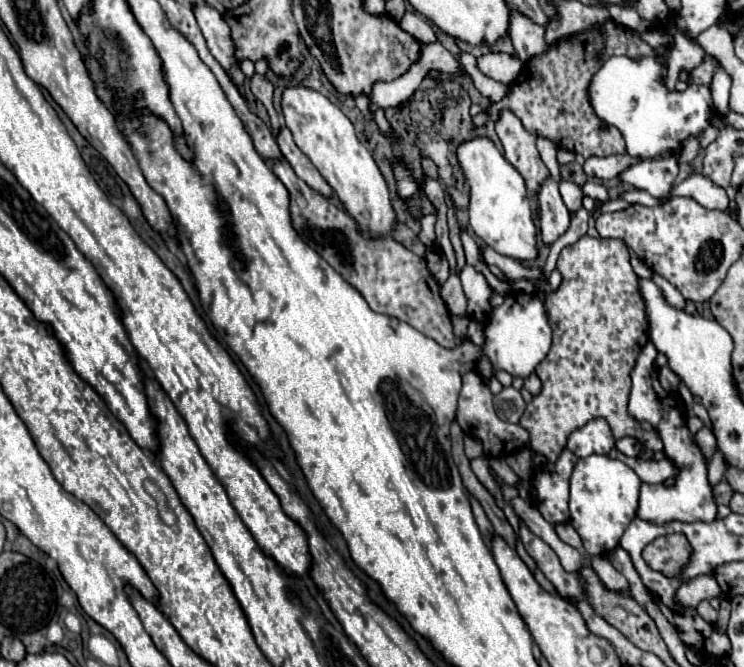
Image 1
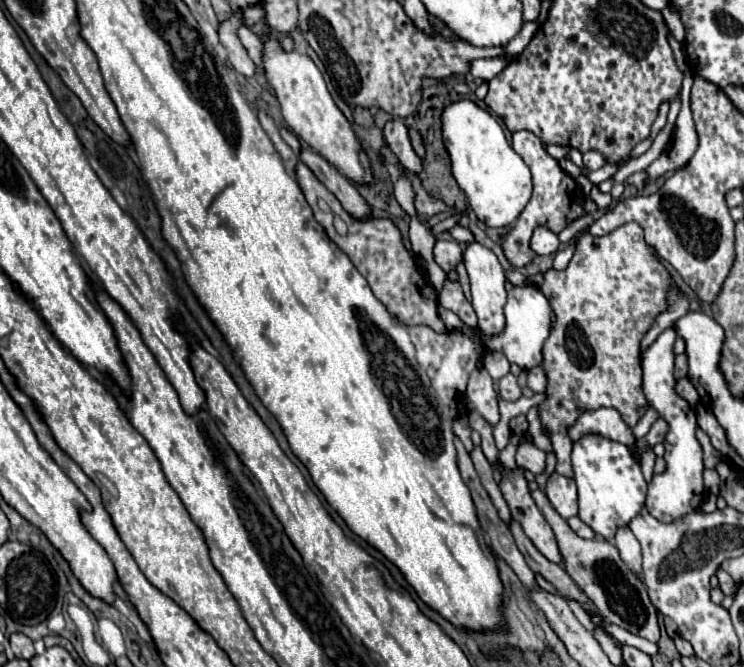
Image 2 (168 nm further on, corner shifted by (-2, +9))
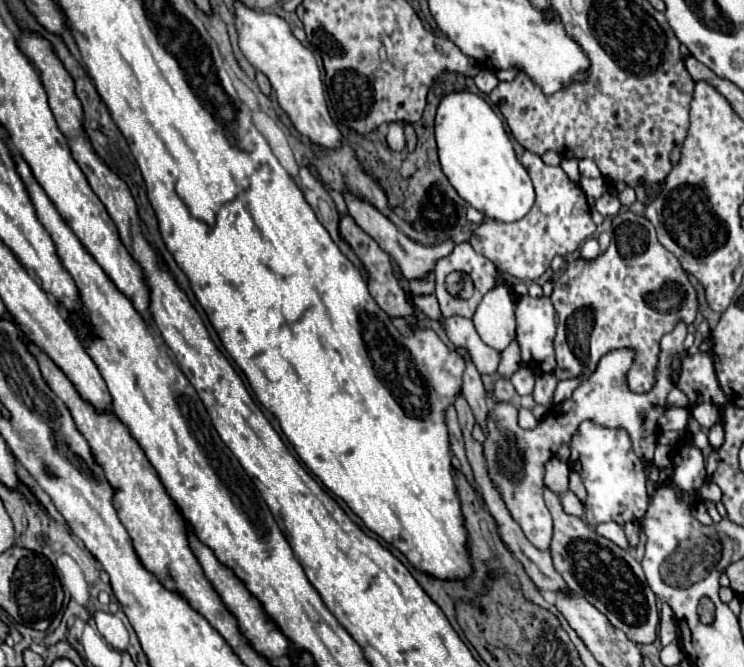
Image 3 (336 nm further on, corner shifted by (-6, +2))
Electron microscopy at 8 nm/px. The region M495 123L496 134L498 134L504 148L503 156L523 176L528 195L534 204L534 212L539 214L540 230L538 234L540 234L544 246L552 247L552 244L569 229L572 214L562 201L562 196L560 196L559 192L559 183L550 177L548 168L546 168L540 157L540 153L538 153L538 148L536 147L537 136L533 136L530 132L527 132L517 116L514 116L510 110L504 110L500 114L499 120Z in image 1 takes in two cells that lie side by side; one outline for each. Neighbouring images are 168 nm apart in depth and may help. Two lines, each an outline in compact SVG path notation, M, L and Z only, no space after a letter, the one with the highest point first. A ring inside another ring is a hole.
M504 110L495 123L496 134L504 148L503 156L523 176L528 195L534 204L534 212L539 214L539 188L550 177L550 173L538 153L537 136L527 132L520 119L510 110Z
M552 177L540 185L538 192L540 234L544 246L552 244L570 227L571 212L559 192L559 183Z

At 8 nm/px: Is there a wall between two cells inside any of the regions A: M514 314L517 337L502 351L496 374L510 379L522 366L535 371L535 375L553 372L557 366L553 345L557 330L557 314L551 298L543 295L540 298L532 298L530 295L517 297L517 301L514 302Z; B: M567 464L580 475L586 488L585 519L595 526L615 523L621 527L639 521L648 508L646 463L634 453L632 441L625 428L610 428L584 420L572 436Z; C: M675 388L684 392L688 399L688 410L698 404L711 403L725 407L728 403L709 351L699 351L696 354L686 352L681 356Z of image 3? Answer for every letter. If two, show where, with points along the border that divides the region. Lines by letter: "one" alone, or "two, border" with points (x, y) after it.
A: two, border (516, 338), (520, 352), (523, 365)
B: one
C: one

